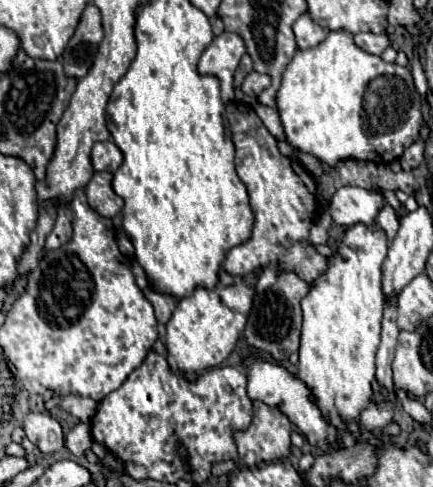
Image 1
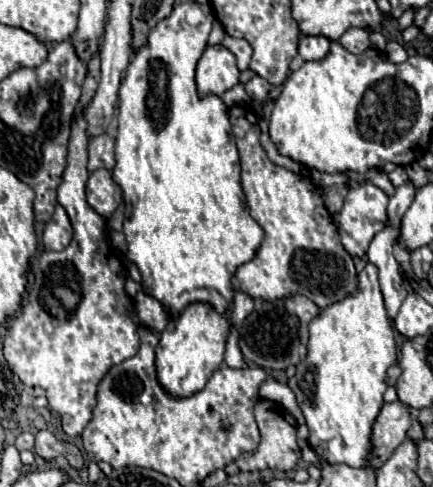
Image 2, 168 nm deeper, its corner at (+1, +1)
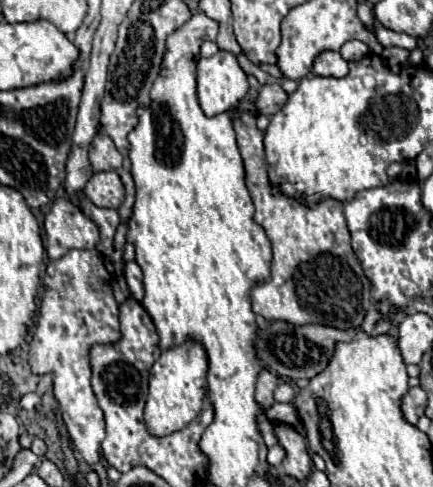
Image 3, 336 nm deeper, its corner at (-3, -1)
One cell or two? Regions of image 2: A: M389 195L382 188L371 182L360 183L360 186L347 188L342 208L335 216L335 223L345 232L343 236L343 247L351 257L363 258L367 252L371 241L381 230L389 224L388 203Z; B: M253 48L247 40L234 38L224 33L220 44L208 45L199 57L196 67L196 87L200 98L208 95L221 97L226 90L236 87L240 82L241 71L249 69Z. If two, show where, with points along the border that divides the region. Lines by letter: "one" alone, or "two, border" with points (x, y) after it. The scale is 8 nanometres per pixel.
A: one
B: two, border (220, 45), (234, 57), (236, 67), (240, 71)

